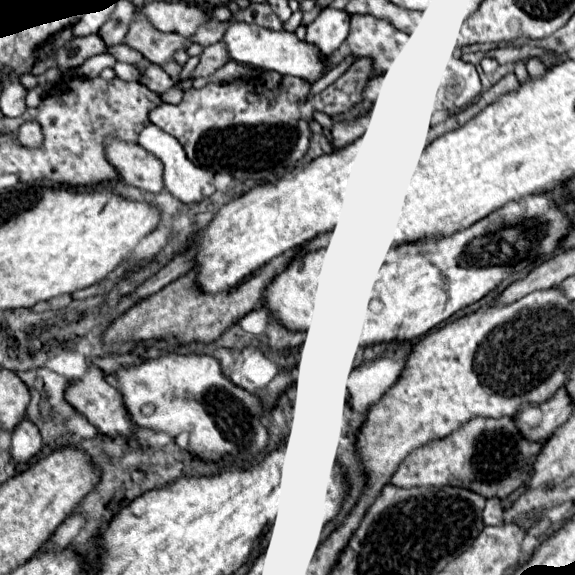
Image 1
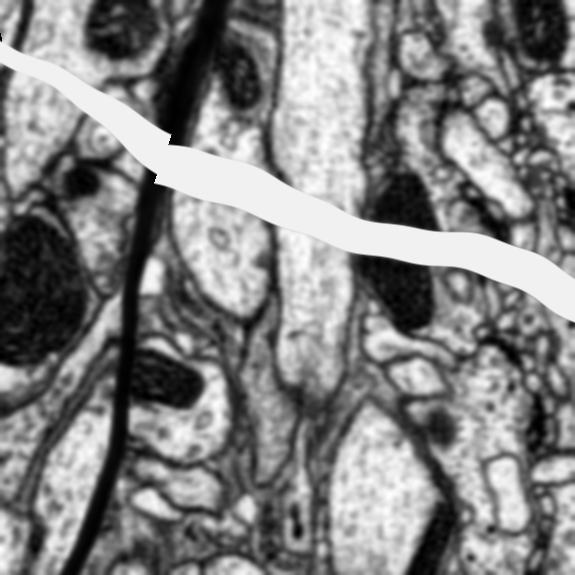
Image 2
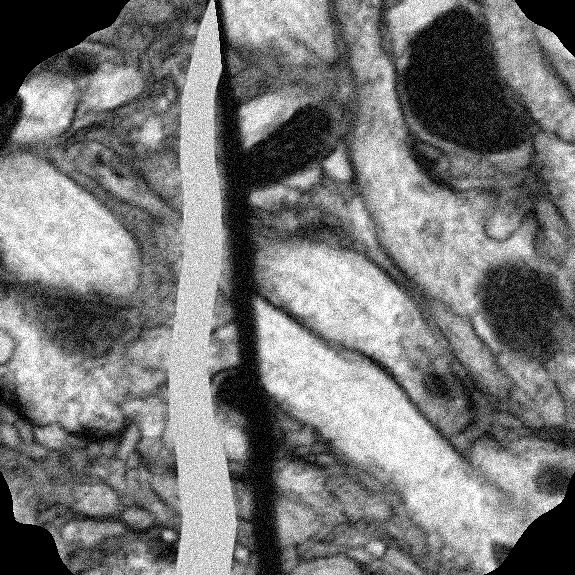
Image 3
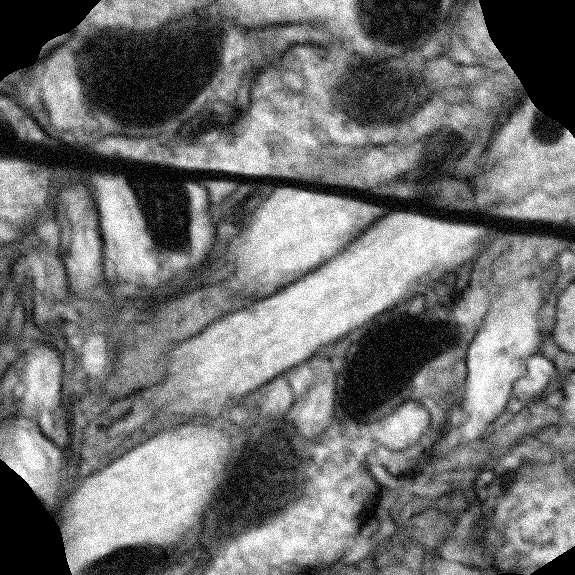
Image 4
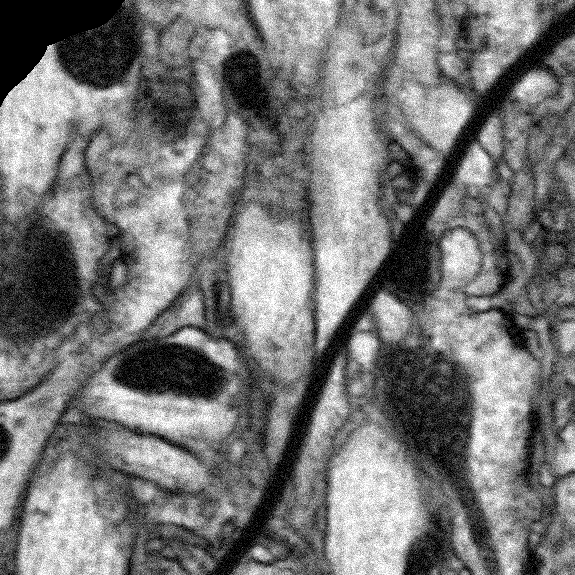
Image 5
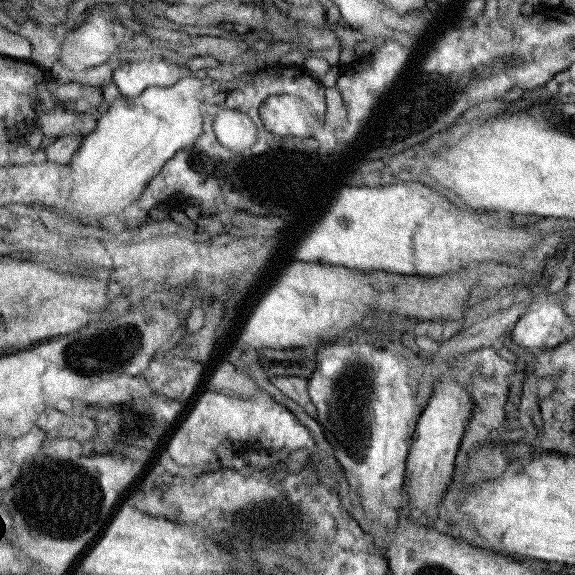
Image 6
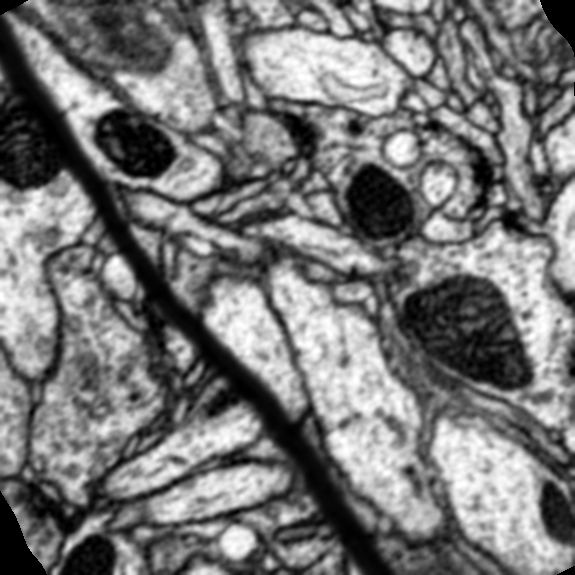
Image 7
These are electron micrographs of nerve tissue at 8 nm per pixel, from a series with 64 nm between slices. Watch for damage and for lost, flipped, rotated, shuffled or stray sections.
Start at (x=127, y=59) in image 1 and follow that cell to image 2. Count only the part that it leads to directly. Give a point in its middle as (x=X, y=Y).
(x=558, y=381)

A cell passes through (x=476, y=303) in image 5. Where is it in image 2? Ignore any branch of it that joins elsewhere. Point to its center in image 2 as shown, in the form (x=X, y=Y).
(x=506, y=322)

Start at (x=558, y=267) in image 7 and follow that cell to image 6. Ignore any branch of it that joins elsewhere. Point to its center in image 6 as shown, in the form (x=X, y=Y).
(x=363, y=10)

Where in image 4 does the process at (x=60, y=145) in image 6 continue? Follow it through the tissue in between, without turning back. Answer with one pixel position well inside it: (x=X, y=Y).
(x=566, y=260)

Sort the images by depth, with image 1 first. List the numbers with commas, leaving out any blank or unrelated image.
1, 2, 3, 4, 5, 6, 7

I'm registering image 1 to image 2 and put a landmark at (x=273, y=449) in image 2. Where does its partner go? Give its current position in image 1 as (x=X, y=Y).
(x=124, y=328)

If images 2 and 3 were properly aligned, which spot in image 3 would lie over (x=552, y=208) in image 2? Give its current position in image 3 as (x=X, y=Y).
(x=173, y=526)

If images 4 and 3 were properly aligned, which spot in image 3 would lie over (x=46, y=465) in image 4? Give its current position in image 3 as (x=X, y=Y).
(x=51, y=117)

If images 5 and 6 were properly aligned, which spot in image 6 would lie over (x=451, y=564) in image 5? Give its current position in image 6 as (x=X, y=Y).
(x=554, y=90)

